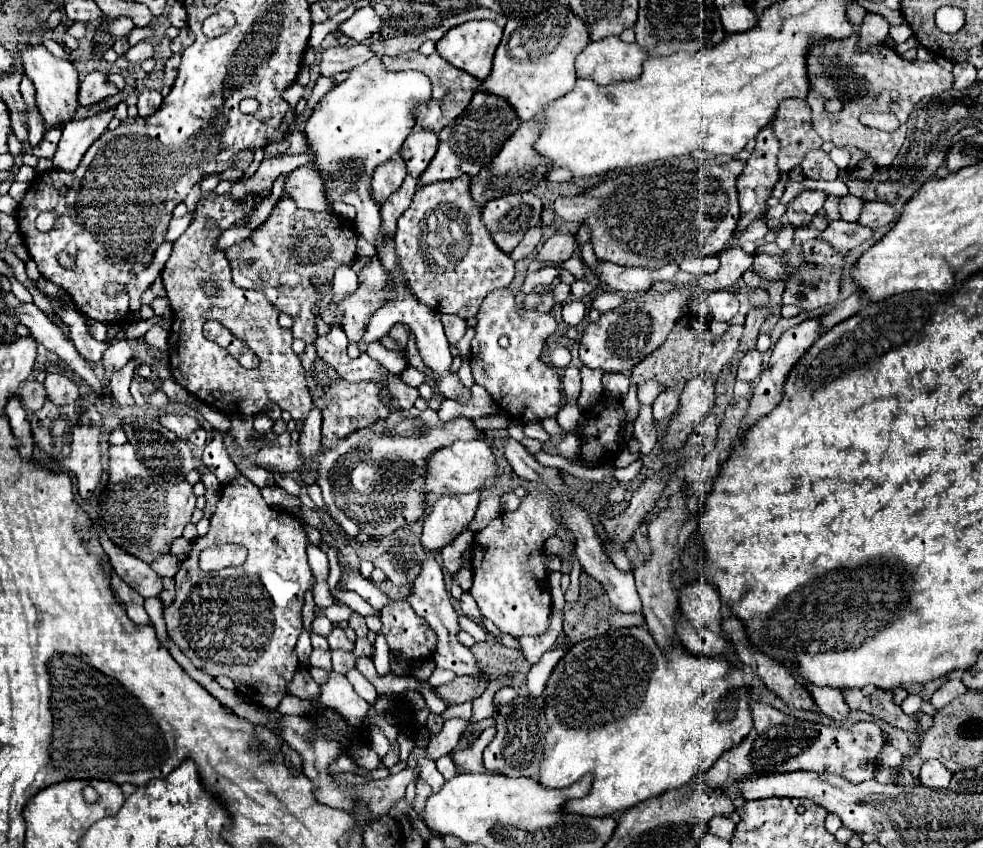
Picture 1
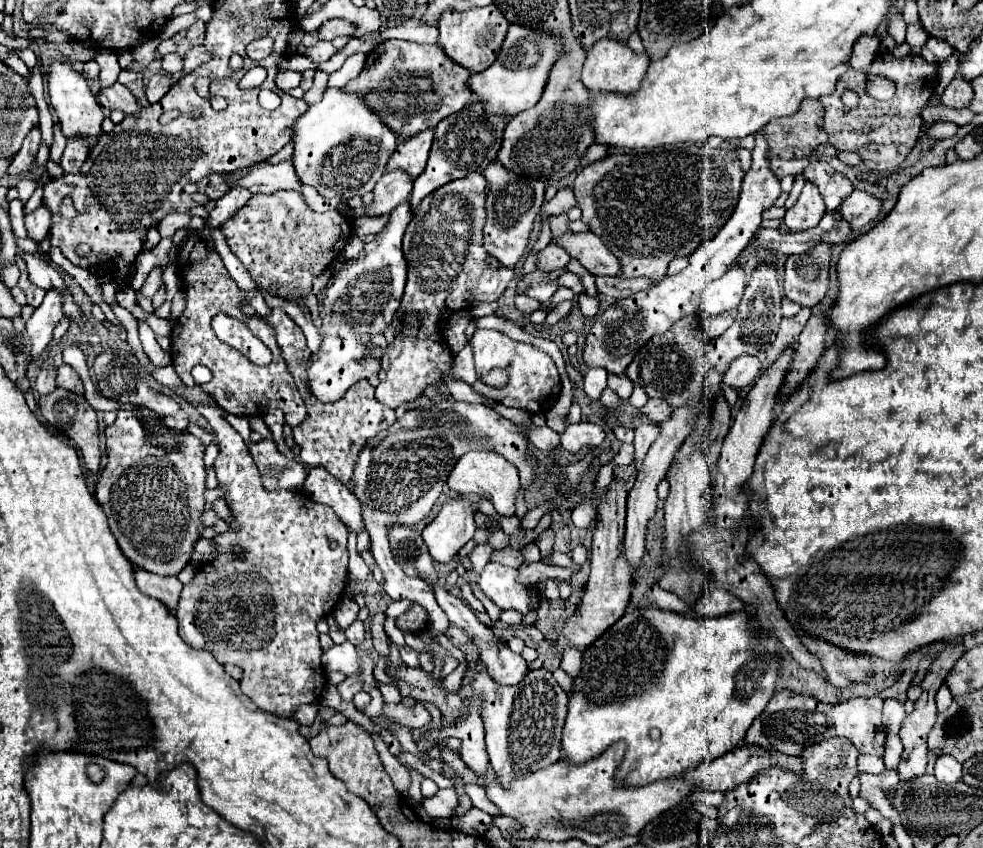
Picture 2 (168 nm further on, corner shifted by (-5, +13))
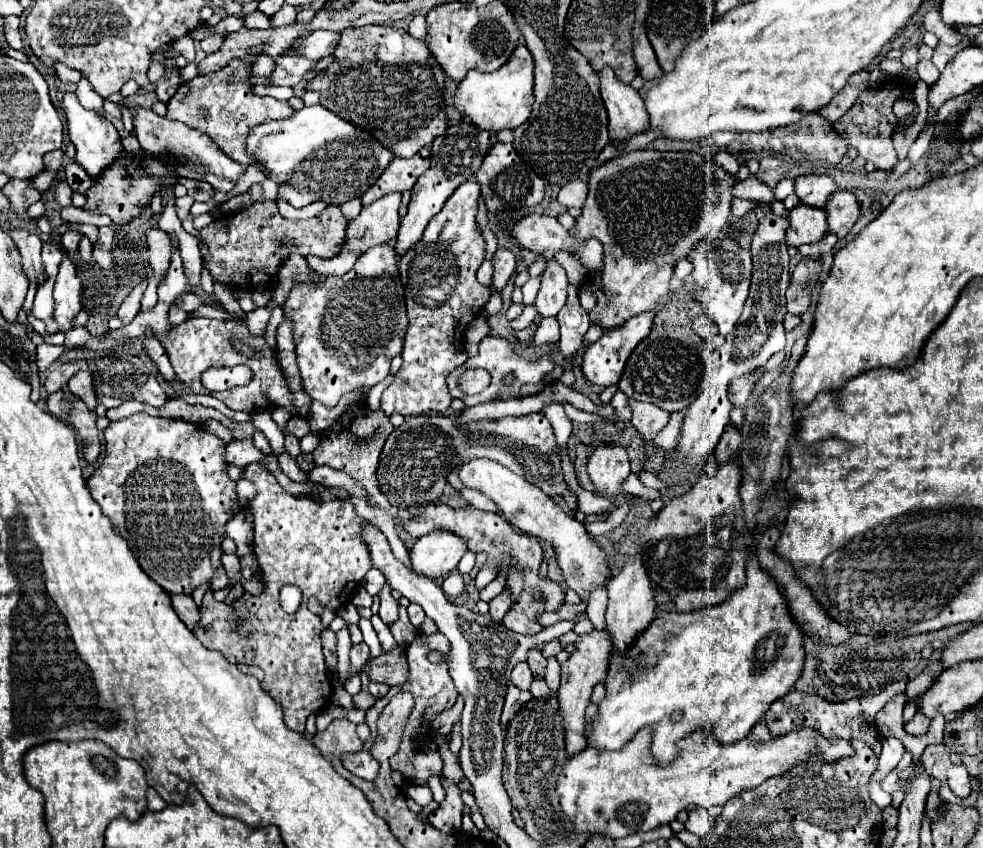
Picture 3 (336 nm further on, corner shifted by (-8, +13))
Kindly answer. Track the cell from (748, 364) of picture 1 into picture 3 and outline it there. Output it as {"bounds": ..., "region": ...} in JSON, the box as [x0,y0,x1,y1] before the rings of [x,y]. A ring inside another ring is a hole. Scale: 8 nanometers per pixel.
{"bounds":[728,371,756,407],"region":[[[750,371],[750,373],[734,379],[734,383],[730,383],[728,397],[730,397],[730,401],[732,401],[734,405],[744,407],[746,399],[750,397],[750,393],[752,393],[752,389],[754,389],[754,385],[756,385],[756,381],[754,381],[752,377],[754,377],[754,371]]]}

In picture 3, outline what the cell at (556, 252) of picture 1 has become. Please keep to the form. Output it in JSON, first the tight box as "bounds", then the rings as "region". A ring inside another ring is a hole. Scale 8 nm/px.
{"bounds":[534,259,568,317],"region":[[[550,259],[546,265],[546,271],[542,273],[542,285],[538,291],[538,297],[534,305],[538,307],[538,313],[542,317],[556,317],[556,313],[562,309],[566,303],[566,289],[568,289],[568,275],[564,267],[556,261]]]}

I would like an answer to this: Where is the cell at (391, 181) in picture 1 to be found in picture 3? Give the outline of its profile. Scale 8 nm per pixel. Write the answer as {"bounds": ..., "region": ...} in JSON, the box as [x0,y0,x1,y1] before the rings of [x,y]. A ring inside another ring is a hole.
{"bounds":[344,193,402,253],"region":[[[390,193],[370,205],[364,205],[360,217],[348,223],[344,249],[364,253],[374,245],[394,239],[400,227],[400,201],[402,193]]]}

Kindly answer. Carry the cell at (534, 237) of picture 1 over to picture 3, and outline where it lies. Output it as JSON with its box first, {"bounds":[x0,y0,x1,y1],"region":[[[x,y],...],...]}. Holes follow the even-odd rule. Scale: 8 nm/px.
{"bounds":[558,181,588,207],"region":[[[568,181],[560,193],[558,193],[558,201],[566,207],[582,207],[584,205],[584,199],[586,199],[586,193],[588,193],[588,183],[586,181]]]}

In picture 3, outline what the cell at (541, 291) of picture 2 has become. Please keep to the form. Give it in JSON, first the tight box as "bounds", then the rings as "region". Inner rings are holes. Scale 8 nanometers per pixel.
{"bounds":[522,277,540,305],"region":[[[530,277],[530,279],[526,281],[526,285],[522,285],[522,293],[524,293],[524,305],[530,305],[530,303],[536,299],[538,287],[540,287],[540,277]]]}

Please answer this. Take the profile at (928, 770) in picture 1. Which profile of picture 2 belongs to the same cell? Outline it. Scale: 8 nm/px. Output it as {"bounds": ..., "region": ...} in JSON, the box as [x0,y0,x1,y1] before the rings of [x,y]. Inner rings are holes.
{"bounds":[933,755,963,785],"region":[[[941,755],[941,757],[937,759],[933,773],[935,773],[935,777],[937,777],[941,783],[949,783],[949,785],[961,781],[961,775],[963,775],[961,763],[957,763],[955,759],[951,759],[949,755]]]}

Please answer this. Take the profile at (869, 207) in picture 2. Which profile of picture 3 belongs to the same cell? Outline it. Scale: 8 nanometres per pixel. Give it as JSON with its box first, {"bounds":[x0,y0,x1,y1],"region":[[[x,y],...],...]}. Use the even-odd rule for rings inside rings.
{"bounds":[826,191,860,239],"region":[[[836,191],[826,205],[828,215],[828,231],[836,233],[838,239],[844,239],[846,233],[860,217],[860,205],[850,191]]]}

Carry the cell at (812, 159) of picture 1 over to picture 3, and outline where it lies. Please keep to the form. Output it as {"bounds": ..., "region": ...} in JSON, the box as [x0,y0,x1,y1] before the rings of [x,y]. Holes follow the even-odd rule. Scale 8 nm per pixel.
{"bounds":[796,175,838,207],"region":[[[800,175],[796,177],[796,195],[802,203],[812,207],[826,207],[826,199],[834,195],[838,185],[828,175]]]}

